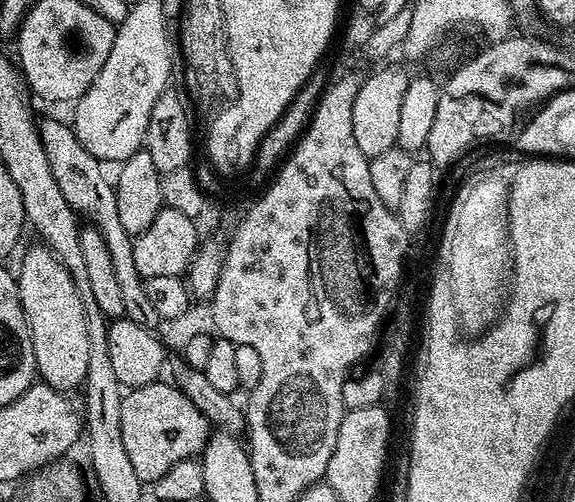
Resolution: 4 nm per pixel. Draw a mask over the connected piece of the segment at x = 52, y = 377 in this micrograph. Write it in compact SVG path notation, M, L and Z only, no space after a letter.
M38 246L39 248L31 248L23 256L23 265L17 268L17 279L19 281L19 297L21 298L21 306L25 310L25 318L27 325L31 331L33 338L33 358L35 359L35 370L38 379L42 383L47 384L51 388L55 388L58 392L64 394L74 393L74 388L77 389L84 383L86 378L86 371L89 365L89 334L86 332L86 318L85 310L82 309L81 294L77 294L77 286L73 282L73 278L69 274L69 270L65 270L65 266L59 259L57 259L51 252L51 249L46 246Z

